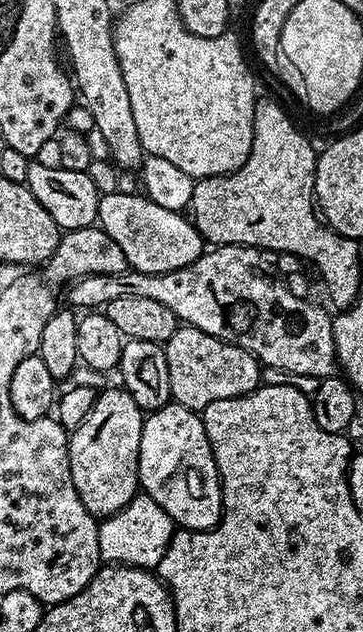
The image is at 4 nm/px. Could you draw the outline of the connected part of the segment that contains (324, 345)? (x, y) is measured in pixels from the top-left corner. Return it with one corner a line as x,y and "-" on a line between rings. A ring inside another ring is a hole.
212,246
210,249
204,250
202,255
197,257
197,261
193,261
189,265
185,265
181,269
173,269
171,272
163,273
145,273
128,269
121,273
97,273
96,275
86,275
84,279
77,279
74,283
66,288
67,299
72,308
87,307
83,309
103,309
106,308
109,301
117,301
117,297
149,297
153,301
158,301
160,305
165,305
165,309
175,314
175,318
180,324
188,327
196,327
205,333
209,333
213,337
217,337
226,343
237,345
241,349
245,349
250,355
255,356
264,368
272,367
275,371
284,371
284,376
295,377
291,375
300,375
303,379
311,379
310,381
318,381
320,379
332,378
340,370
339,361
335,357
335,342
333,341
333,315
326,306
322,307
319,303
314,303
311,299
306,299
301,292
295,288
295,282
298,281
299,275
294,271
295,266
300,266
301,260
296,255
280,255
277,251
258,251
256,247
220,247
-
255,267
279,267
275,271
275,275
266,275
263,271
258,271

